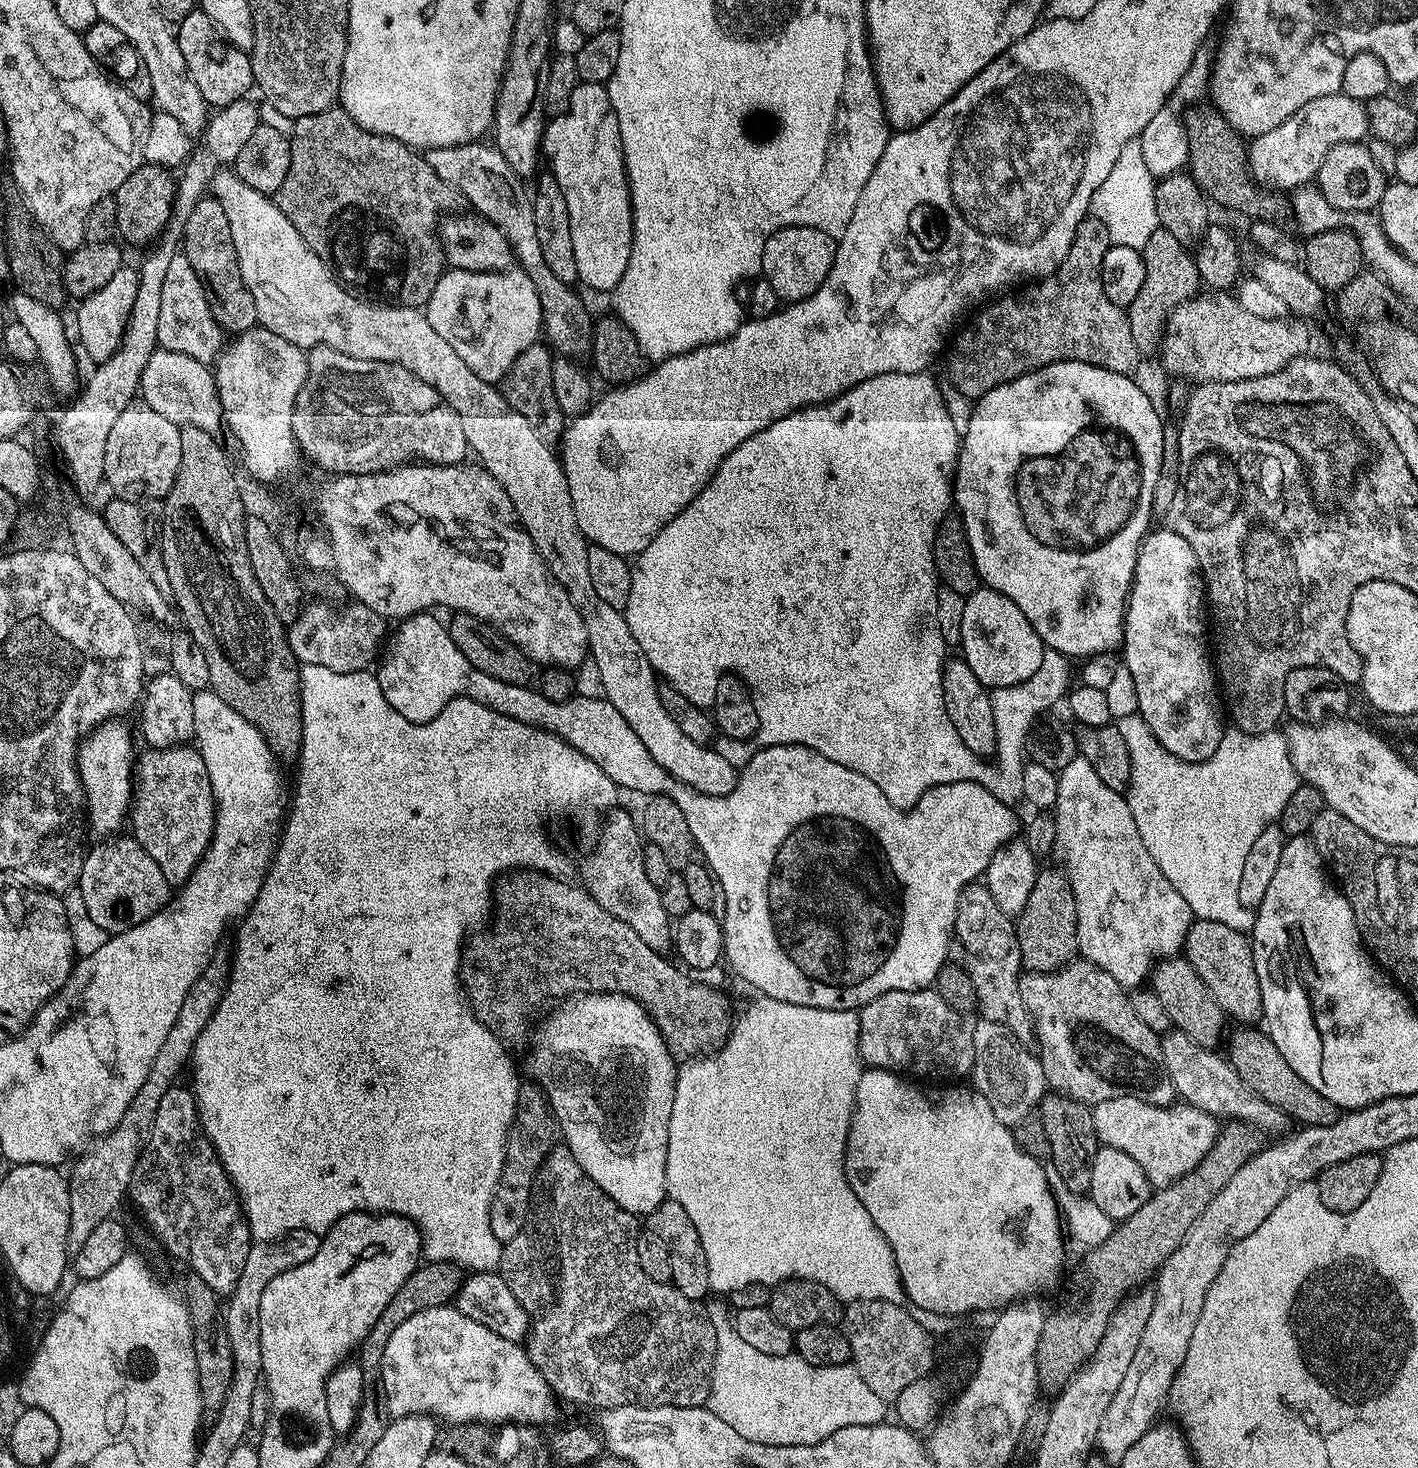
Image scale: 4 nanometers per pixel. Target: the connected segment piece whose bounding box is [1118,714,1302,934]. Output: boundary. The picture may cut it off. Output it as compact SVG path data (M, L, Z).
M1139 714L1120 718L1118 727L1122 738L1126 738L1126 750L1130 750L1130 782L1126 789L1126 799L1130 806L1130 814L1134 814L1134 826L1138 826L1138 834L1142 834L1142 846L1146 846L1146 850L1150 850L1150 858L1154 858L1154 862L1158 862L1158 870L1162 870L1162 874L1166 874L1170 886L1174 886L1174 890L1178 890L1178 894L1182 894L1182 898L1186 898L1186 906L1190 906L1195 919L1222 922L1222 926L1230 926L1230 930L1238 930L1245 934L1251 933L1256 921L1256 913L1253 909L1247 908L1242 902L1242 898L1238 898L1238 882L1242 879L1242 866L1245 864L1246 857L1250 854L1250 846L1254 846L1258 834L1262 834L1262 830L1266 830L1268 824L1275 824L1279 821L1286 802L1302 783L1300 777L1296 775L1294 762L1290 758L1287 735L1280 730L1262 734L1237 731L1235 733L1236 744L1225 743L1217 752L1212 753L1212 757L1208 760L1203 760L1201 764L1191 764L1185 760L1179 760L1177 756L1170 755L1158 742L1158 738L1154 738L1150 726Z

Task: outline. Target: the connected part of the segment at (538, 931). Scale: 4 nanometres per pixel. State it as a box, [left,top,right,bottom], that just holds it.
[460,870,734,1062]

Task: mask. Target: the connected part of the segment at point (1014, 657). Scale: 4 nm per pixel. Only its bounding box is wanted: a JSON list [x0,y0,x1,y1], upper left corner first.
[960,586,1046,690]

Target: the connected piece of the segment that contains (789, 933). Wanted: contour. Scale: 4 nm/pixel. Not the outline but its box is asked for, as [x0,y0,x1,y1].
[544,694,1017,1012]

